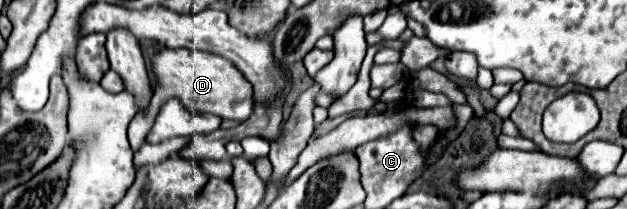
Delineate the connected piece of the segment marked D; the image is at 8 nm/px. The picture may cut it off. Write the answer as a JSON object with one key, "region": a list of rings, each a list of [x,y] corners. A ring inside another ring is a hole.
{"region":[[[188,48],[178,50],[158,50],[154,56],[154,72],[158,76],[158,86],[154,90],[148,108],[136,114],[128,126],[127,136],[134,152],[140,149],[146,138],[146,132],[154,124],[160,106],[168,98],[180,98],[182,104],[190,112],[202,112],[202,114],[218,114],[224,120],[248,120],[254,112],[254,96],[252,96],[252,84],[246,80],[246,76],[226,58],[210,54],[210,52],[198,52]]]}

